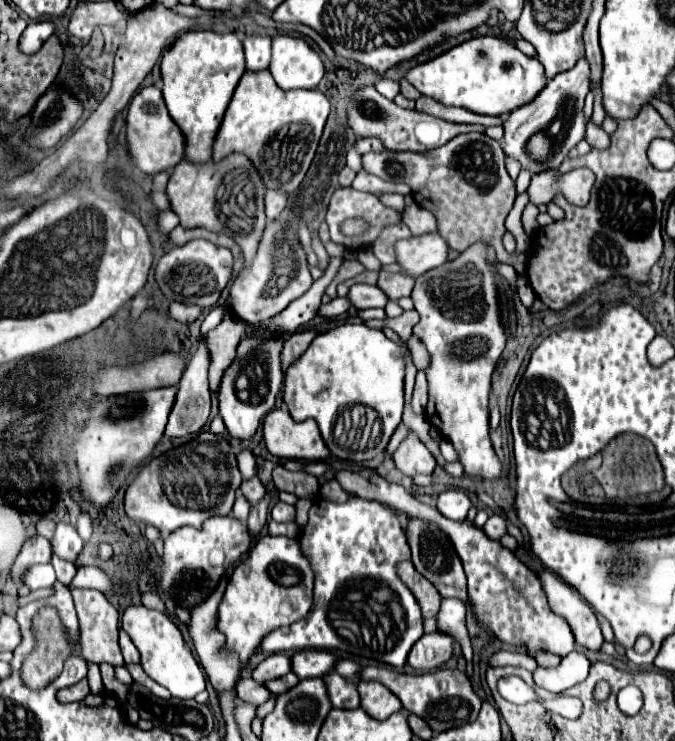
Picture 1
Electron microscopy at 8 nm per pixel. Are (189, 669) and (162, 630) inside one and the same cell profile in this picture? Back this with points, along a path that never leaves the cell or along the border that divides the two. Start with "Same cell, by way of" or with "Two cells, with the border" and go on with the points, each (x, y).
Same cell, by way of (167, 652)

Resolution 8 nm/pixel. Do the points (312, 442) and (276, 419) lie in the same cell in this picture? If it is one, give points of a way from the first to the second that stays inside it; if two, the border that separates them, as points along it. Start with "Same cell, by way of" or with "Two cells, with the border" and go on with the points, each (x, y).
Same cell, by way of (294, 431)

